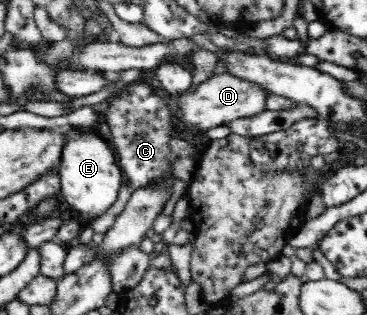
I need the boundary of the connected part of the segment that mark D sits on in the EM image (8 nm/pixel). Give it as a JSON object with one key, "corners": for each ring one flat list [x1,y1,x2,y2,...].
{"corners":[[232,73,212,75,194,92,188,90,182,93,175,100,175,108,182,110,186,125,195,126,205,132,214,126,228,125,237,118,250,118,262,114,267,109,266,101,271,94,272,92,262,88,259,84,234,76]]}

